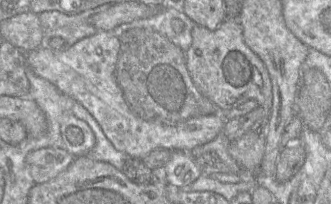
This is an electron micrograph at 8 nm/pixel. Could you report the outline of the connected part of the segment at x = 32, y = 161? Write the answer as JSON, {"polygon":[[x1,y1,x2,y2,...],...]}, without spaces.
{"polygon":[[42,148,30,152,25,164,35,184,42,184,56,178,74,159,63,148]]}

